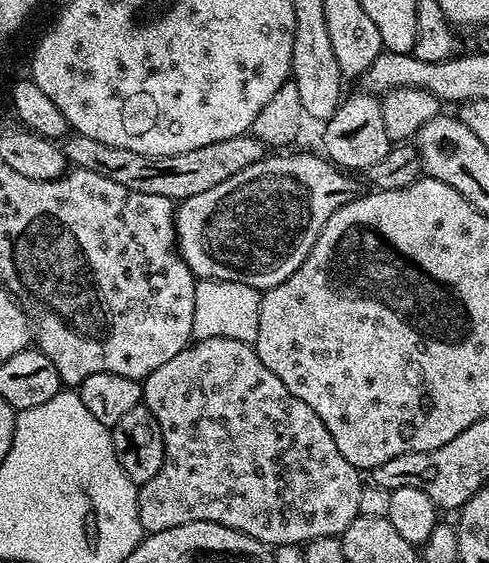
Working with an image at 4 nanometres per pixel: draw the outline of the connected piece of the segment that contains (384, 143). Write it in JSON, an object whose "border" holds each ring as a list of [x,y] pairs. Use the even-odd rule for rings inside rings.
{"border":[[[361,90],[355,91],[355,96],[347,95],[342,104],[332,114],[332,118],[325,121],[322,132],[322,148],[327,160],[337,164],[343,170],[365,170],[376,166],[388,154],[392,141],[388,138],[388,130],[384,127],[384,110],[381,99],[377,95]]]}

